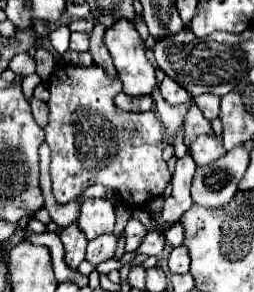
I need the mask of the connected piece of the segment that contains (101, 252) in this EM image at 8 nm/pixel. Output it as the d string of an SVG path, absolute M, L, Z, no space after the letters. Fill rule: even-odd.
M115 233L99 235L97 239L89 241L89 245L87 245L87 261L93 267L97 267L99 263L113 259L115 249L117 249L117 235Z

